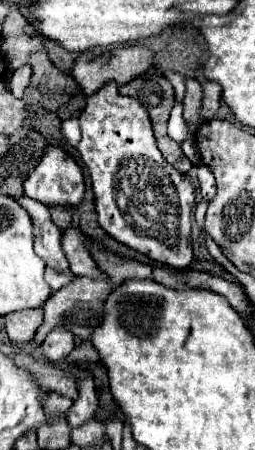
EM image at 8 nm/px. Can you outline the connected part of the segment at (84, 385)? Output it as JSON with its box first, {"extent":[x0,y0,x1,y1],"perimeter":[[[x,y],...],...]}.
{"extent":[67,377,99,427],"perimeter":[[[79,377],[79,399],[73,401],[73,407],[67,411],[69,425],[81,427],[85,421],[95,417],[95,411],[99,409],[99,401],[95,395],[95,385],[91,377]]]}

